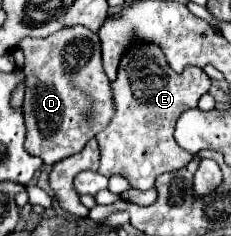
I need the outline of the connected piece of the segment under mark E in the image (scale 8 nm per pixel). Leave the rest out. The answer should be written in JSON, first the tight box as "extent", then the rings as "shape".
{"extent":[97,45,211,191],"shape":[[[137,45],[135,49],[131,49],[131,53],[123,57],[117,71],[117,79],[113,81],[113,97],[115,97],[117,113],[111,125],[97,135],[97,141],[101,147],[99,173],[105,177],[121,175],[129,181],[133,189],[145,191],[145,189],[155,187],[155,179],[161,173],[175,171],[187,165],[191,161],[191,155],[185,149],[179,149],[179,145],[175,143],[175,137],[173,137],[175,123],[183,111],[197,107],[197,101],[201,99],[201,95],[209,91],[209,87],[211,87],[211,79],[205,75],[201,67],[187,67],[183,73],[175,73],[167,65],[163,51],[157,45]]]}

